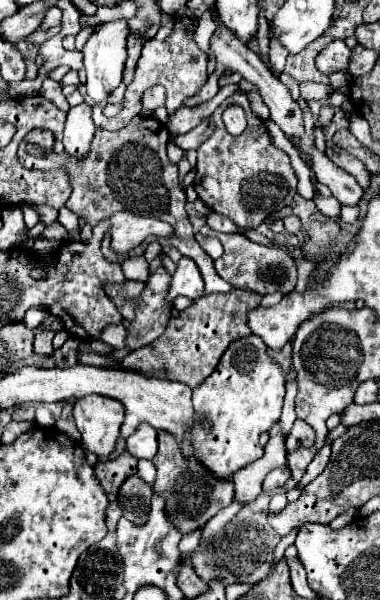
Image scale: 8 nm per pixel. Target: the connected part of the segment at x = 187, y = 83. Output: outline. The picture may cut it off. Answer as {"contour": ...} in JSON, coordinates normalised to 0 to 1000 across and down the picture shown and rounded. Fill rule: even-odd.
{"contour":[[[450,32],[434,45],[418,48],[418,55],[403,65],[392,65],[376,75],[371,95],[361,102],[355,132],[334,142],[334,152],[329,152],[324,185],[297,198],[284,198],[271,192],[268,180],[250,177],[242,180],[242,195],[255,212],[287,218],[324,215],[350,195],[371,188],[371,158],[382,145],[397,145],[397,142],[429,142],[439,148],[439,185],[445,192],[455,192],[471,178],[487,175],[497,162],[513,162],[539,138],[545,138],[545,88],[534,88],[503,65],[492,65],[482,55],[482,45],[461,32]]]}

